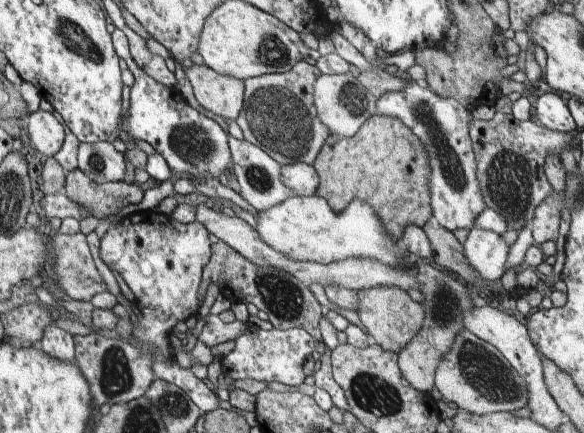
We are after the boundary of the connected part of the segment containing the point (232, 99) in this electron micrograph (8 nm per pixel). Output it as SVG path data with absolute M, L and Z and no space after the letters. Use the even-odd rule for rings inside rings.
M206 65L183 70L192 84L194 97L203 108L226 121L237 120L244 108L244 80L218 74Z

